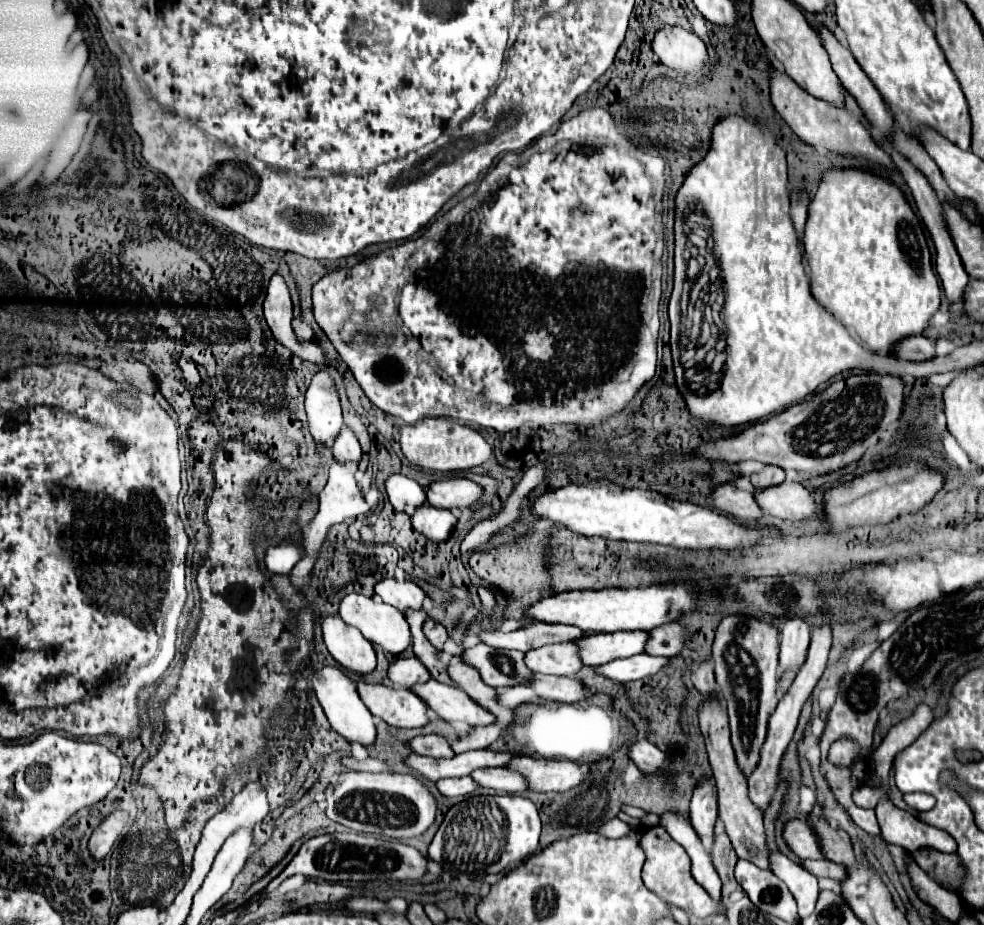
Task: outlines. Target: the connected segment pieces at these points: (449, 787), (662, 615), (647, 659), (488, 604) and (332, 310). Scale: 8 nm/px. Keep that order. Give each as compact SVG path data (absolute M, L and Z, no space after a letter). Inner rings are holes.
M469 776L443 778L443 780L437 782L437 790L447 798L451 798L451 796L467 796L467 794L473 794L477 790L477 784Z
M637 586L637 588L603 588L603 590L567 590L545 596L525 608L525 616L547 624L569 624L583 632L617 632L617 630L653 630L673 622L681 612L693 608L689 588L685 586Z
M637 654L633 658L621 658L621 660L613 660L609 664L601 664L599 668L595 668L595 672L599 676L605 676L607 680L615 680L615 682L623 684L623 682L653 676L665 664L667 664L667 658L649 656L649 654Z
M479 586L477 590L479 590L479 598L481 598L481 602L483 602L485 612L491 616L491 614L493 614L493 604L495 604L495 596L493 596L493 592L491 592L489 588L485 588L485 586Z
M591 108L579 112L575 118L563 121L555 134L543 134L527 150L517 154L505 154L499 160L499 164L483 178L479 190L467 200L463 200L463 204L457 204L447 214L439 216L437 222L419 240L405 241L365 259L353 268L335 270L323 276L313 286L315 322L327 334L327 338L331 340L333 348L339 352L343 362L349 366L349 370L353 372L355 380L361 384L367 398L383 412L399 416L405 424L415 424L425 416L447 416L483 428L493 428L497 432L507 432L513 430L515 426L519 428L527 420L537 422L539 418L541 418L541 426L573 424L579 428L595 428L597 422L605 420L611 414L621 412L627 406L627 402L633 400L637 390L655 374L657 332L659 332L657 308L662 295L661 259L665 248L662 221L662 199L666 182L664 170L665 161L661 156L642 151L629 138L623 138L617 132L613 118L609 116L607 110ZM527 330L533 330L533 334L537 334L535 338L539 342L535 346L529 346L525 338ZM513 352L529 352L529 356L521 356L521 366L517 366L519 360L513 358Z

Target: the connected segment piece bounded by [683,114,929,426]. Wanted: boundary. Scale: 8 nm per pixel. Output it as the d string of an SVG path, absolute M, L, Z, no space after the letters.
M725 114L721 116L713 130L711 130L711 146L709 152L705 154L705 158L701 162L697 162L689 172L711 172L709 180L705 180L701 184L701 188L689 188L689 202L693 204L701 204L705 210L705 216L711 220L711 230L713 230L713 242L715 242L715 250L713 254L719 256L719 268L721 268L721 278L725 282L725 306L723 306L723 322L725 322L725 330L727 330L727 360L725 360L725 368L723 370L723 378L719 382L717 390L711 390L707 394L695 394L695 392L683 392L687 408L699 416L705 422L711 424L723 424L723 426L737 426L737 424L747 424L747 422L755 422L761 416L767 416L771 412L781 412L801 400L805 400L805 396L809 396L811 392L815 392L815 388L821 382L827 382L829 378L833 378L837 372L843 370L853 370L853 368L861 368L861 370L875 370L879 374L911 374L911 376L919 376L925 378L929 376L929 368L927 362L905 362L899 360L895 356L881 356L875 352L867 352L859 342L855 342L849 332L843 328L841 322L837 322L837 318L833 314L827 312L827 308L823 308L811 294L811 282L809 276L805 272L805 266L801 262L801 252L799 252L799 238L797 232L793 228L791 216L789 216L789 194L787 194L787 160L785 160L785 150L777 144L775 136L771 132L767 132L759 122L749 120L745 116L739 114Z

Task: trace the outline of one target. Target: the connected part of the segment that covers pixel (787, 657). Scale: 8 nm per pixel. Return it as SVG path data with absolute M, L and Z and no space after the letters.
M793 616L793 620L785 620L781 628L781 652L779 652L779 674L787 668L801 668L809 648L811 628L807 616Z

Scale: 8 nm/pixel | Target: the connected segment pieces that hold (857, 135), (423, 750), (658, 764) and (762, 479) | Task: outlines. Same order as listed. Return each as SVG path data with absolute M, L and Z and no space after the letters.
M769 64L767 70L771 80L771 102L775 110L785 118L785 122L803 142L827 152L853 154L875 166L891 166L889 156L883 152L879 144L875 144L869 130L851 112L847 112L845 108L837 108L833 104L825 104L823 100L815 96L809 96L809 92L805 92L793 78L789 78L785 72L781 72L773 64Z
M435 734L415 736L407 744L419 756L431 756L431 758L451 758L451 756L455 756L453 750L449 748L449 742L443 736L435 736Z
M637 740L637 742L633 742L629 746L627 754L637 764L637 768L643 770L643 772L647 772L647 774L657 774L667 764L665 752L661 752L649 740Z
M765 466L761 472L751 474L751 484L755 488L767 488L767 486L775 486L781 484L785 480L785 472L779 466Z

